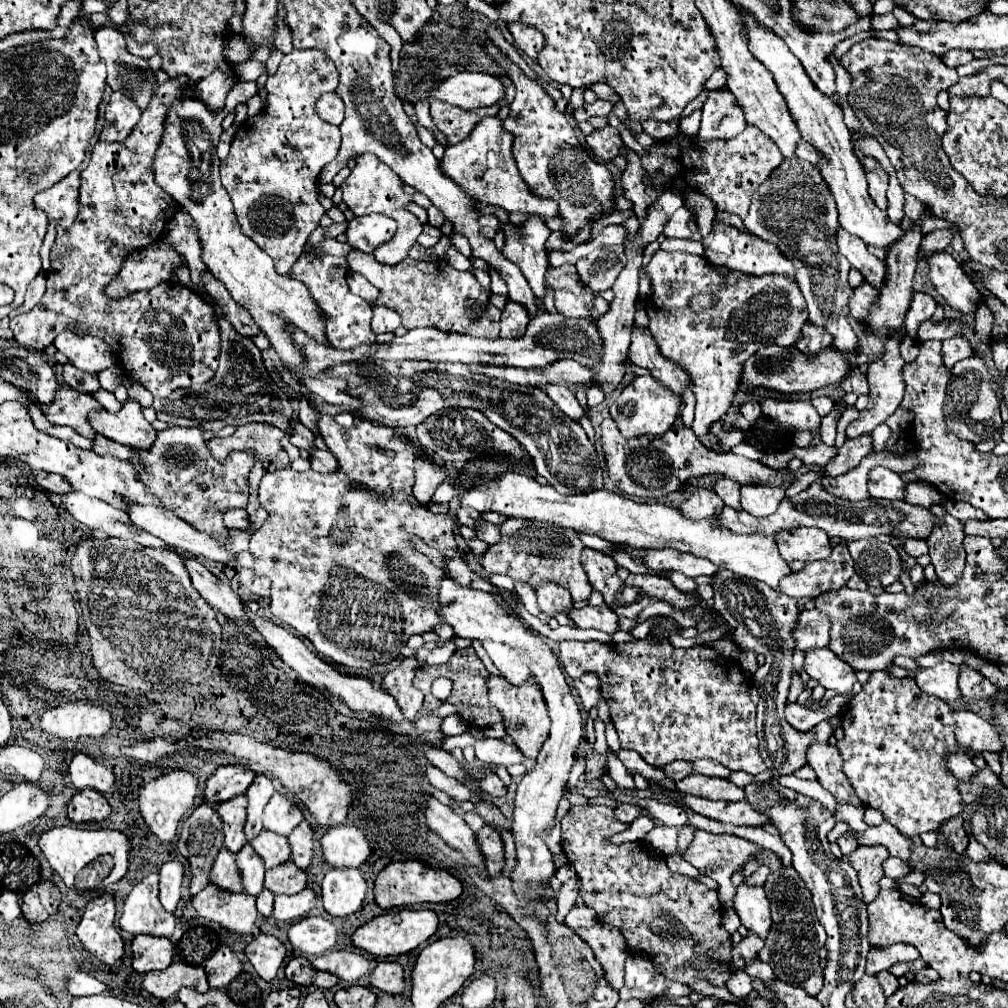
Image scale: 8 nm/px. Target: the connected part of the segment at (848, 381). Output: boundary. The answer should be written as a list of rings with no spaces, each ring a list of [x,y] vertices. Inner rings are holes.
[[[852,369],[850,375],[840,383],[840,387],[846,391],[846,393],[868,393],[868,385],[866,385],[866,375],[862,375],[860,369]]]

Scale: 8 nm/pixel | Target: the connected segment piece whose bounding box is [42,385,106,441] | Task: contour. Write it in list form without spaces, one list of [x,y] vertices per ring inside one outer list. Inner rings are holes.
[[[62,387],[56,393],[56,399],[52,401],[52,405],[42,407],[42,411],[46,413],[46,419],[54,425],[68,425],[74,431],[78,431],[80,435],[84,435],[90,441],[96,441],[96,431],[90,425],[88,413],[94,411],[106,411],[90,393],[80,393],[76,389],[70,387]]]

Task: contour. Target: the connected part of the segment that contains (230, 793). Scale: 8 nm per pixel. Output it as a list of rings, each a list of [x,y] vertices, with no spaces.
[[[222,765],[216,773],[206,781],[206,799],[212,803],[220,803],[232,799],[236,795],[246,793],[252,785],[256,773],[242,765]]]

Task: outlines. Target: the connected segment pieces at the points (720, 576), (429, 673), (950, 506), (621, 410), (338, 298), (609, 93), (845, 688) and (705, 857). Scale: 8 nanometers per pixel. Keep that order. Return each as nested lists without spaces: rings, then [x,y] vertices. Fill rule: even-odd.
[[[720,571],[712,577],[712,587],[714,587],[714,609],[734,629],[734,637],[738,637],[738,641],[742,641],[746,649],[754,649],[756,653],[766,655],[766,663],[754,673],[754,685],[758,687],[760,693],[758,717],[756,717],[758,739],[760,739],[762,759],[766,761],[766,767],[774,773],[774,779],[780,775],[790,775],[798,767],[806,765],[808,745],[814,741],[826,741],[834,729],[828,721],[822,721],[822,725],[814,727],[808,735],[790,727],[784,721],[784,703],[790,689],[792,653],[794,653],[794,639],[790,637],[790,629],[794,629],[794,625],[798,623],[798,613],[800,613],[798,601],[794,597],[778,593],[776,589],[770,589],[768,585],[762,585],[762,581],[750,581],[726,571]]]
[[[458,649],[448,663],[444,665],[420,665],[418,671],[416,671],[416,677],[414,677],[414,687],[420,689],[424,693],[424,707],[428,709],[438,709],[440,707],[440,701],[438,699],[432,699],[432,693],[430,693],[430,685],[436,677],[448,677],[454,681],[454,687],[452,687],[452,695],[448,699],[448,703],[452,703],[454,707],[458,707],[458,715],[472,727],[478,727],[478,729],[484,729],[484,727],[490,727],[494,723],[500,721],[500,715],[498,715],[498,709],[490,705],[488,701],[488,689],[484,685],[486,677],[488,677],[488,671],[486,667],[482,665],[482,661],[478,659],[478,655],[474,653],[474,649]]]
[[[946,501],[946,511],[948,511],[952,517],[960,519],[960,521],[967,521],[975,518],[977,520],[986,520],[988,518],[984,511],[980,511],[980,509],[972,507],[972,505],[966,505],[966,503]]]
[[[642,375],[642,377],[636,377],[630,385],[626,385],[622,389],[622,393],[612,401],[610,417],[616,421],[616,425],[624,437],[664,435],[672,427],[676,417],[680,415],[680,407],[682,407],[680,395],[666,389],[652,375]]]
[[[304,253],[296,261],[294,273],[290,273],[290,277],[302,281],[310,289],[310,293],[316,299],[318,307],[328,315],[326,335],[328,335],[328,341],[334,349],[350,351],[358,345],[374,345],[376,343],[376,335],[370,329],[372,305],[368,301],[364,301],[362,297],[356,297],[348,291],[346,277],[342,273],[338,273],[338,267],[334,265],[334,259],[330,255],[318,257],[314,253]]]
[[[594,83],[594,85],[590,85],[588,87],[590,91],[594,91],[596,93],[596,97],[598,99],[610,99],[610,97],[614,97],[614,101],[618,99],[618,95],[608,87],[608,85],[602,85],[602,83]]]
[[[814,649],[806,653],[806,673],[826,689],[838,691],[838,695],[848,695],[856,683],[856,673],[846,665],[834,651],[824,653]]]
[[[696,831],[690,849],[684,853],[684,859],[686,859],[688,863],[692,863],[694,867],[698,867],[700,873],[704,873],[704,875],[708,875],[710,879],[718,881],[718,885],[720,885],[718,897],[720,897],[720,901],[722,901],[722,907],[730,909],[730,907],[732,907],[734,889],[736,889],[736,887],[730,883],[730,875],[732,875],[740,865],[744,865],[750,857],[754,857],[758,851],[762,851],[762,847],[756,845],[754,841],[742,839],[742,837],[736,837],[736,835],[730,835],[730,833],[716,835],[716,833]]]

